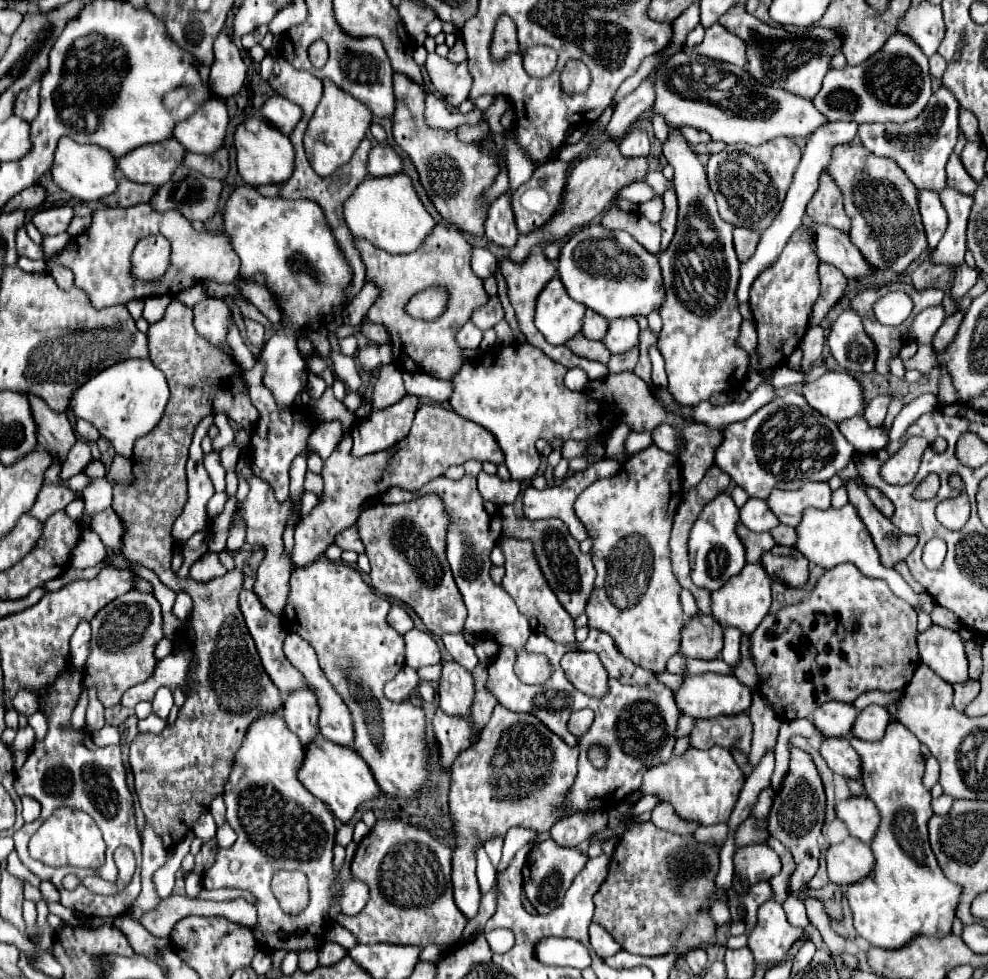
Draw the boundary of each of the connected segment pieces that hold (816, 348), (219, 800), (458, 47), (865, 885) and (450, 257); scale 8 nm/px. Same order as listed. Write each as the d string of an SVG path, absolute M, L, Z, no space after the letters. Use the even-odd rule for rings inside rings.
M811 327L807 333L805 333L805 337L803 337L803 341L801 341L801 345L799 345L801 349L803 349L803 363L801 363L801 369L803 369L803 373L805 371L809 371L809 367L821 357L821 353L823 353L823 327Z
M219 795L219 797L215 797L213 799L213 803L211 803L211 815L213 815L213 819L215 819L215 823L217 823L217 827L219 825L223 825L223 823L227 823L227 819L225 819L225 803L223 803L223 797Z
M457 39L455 47L451 47L451 51L449 51L447 59L449 59L451 63L463 63L463 61L467 59L467 51L465 51L465 45L463 45L463 41L461 41L461 39Z
M891 721L885 731L885 737L879 741L863 741L863 739L851 737L849 743L861 755L861 761L863 761L865 793L881 811L879 833L871 841L871 849L875 853L877 865L875 865L871 877L865 877L863 881L857 881L855 885L847 885L847 899L851 905L853 917L855 917L855 929L863 939L869 941L871 947L879 947L879 949L907 947L919 935L941 939L951 933L955 909L957 909L957 903L961 897L961 887L957 883L951 883L943 875L943 871L929 847L927 821L933 815L933 809L931 809L931 793L921 783L923 769L925 769L925 759L919 751L921 743L899 721Z
M437 225L435 233L427 237L427 241L413 253L407 255L391 255L383 249L377 249L369 241L359 239L359 251L363 253L363 263L367 267L367 279L375 281L383 287L381 297L369 309L367 317L373 323L383 323L389 329L393 341L393 363L403 367L405 371L425 371L427 375L437 375L439 379L449 379L459 371L463 363L461 349L455 341L457 329L465 325L479 305L485 305L489 295L483 289L483 279L479 279L471 271L471 245L465 241L457 227ZM431 285L445 285L451 293L447 311L435 321L413 319L405 313L407 299L411 299L417 291L427 289Z

